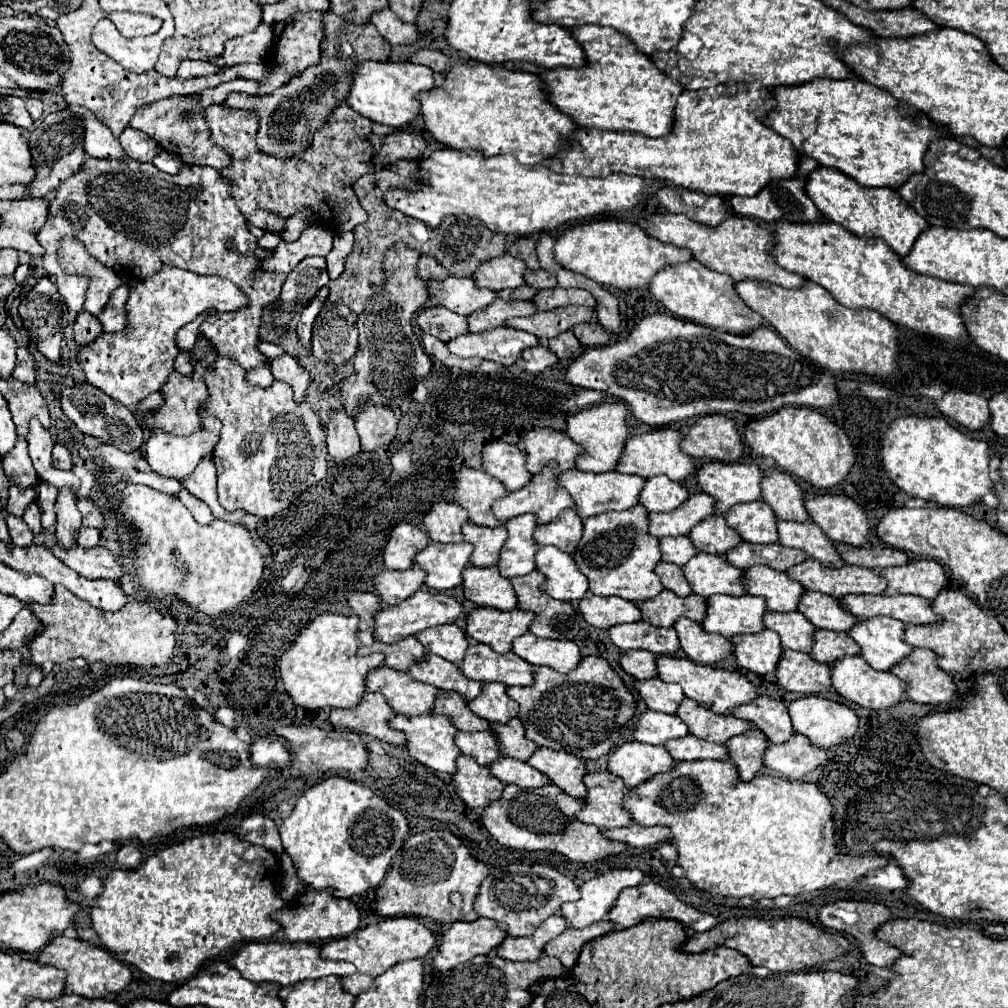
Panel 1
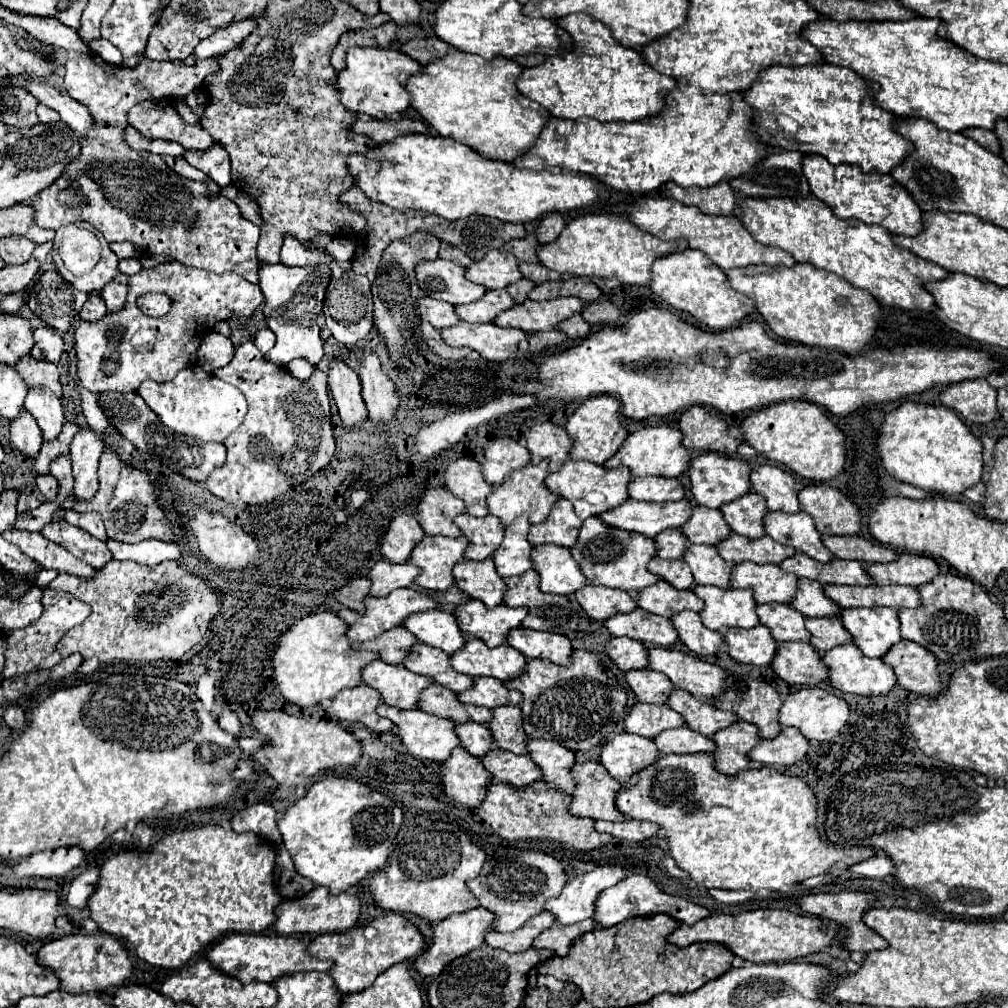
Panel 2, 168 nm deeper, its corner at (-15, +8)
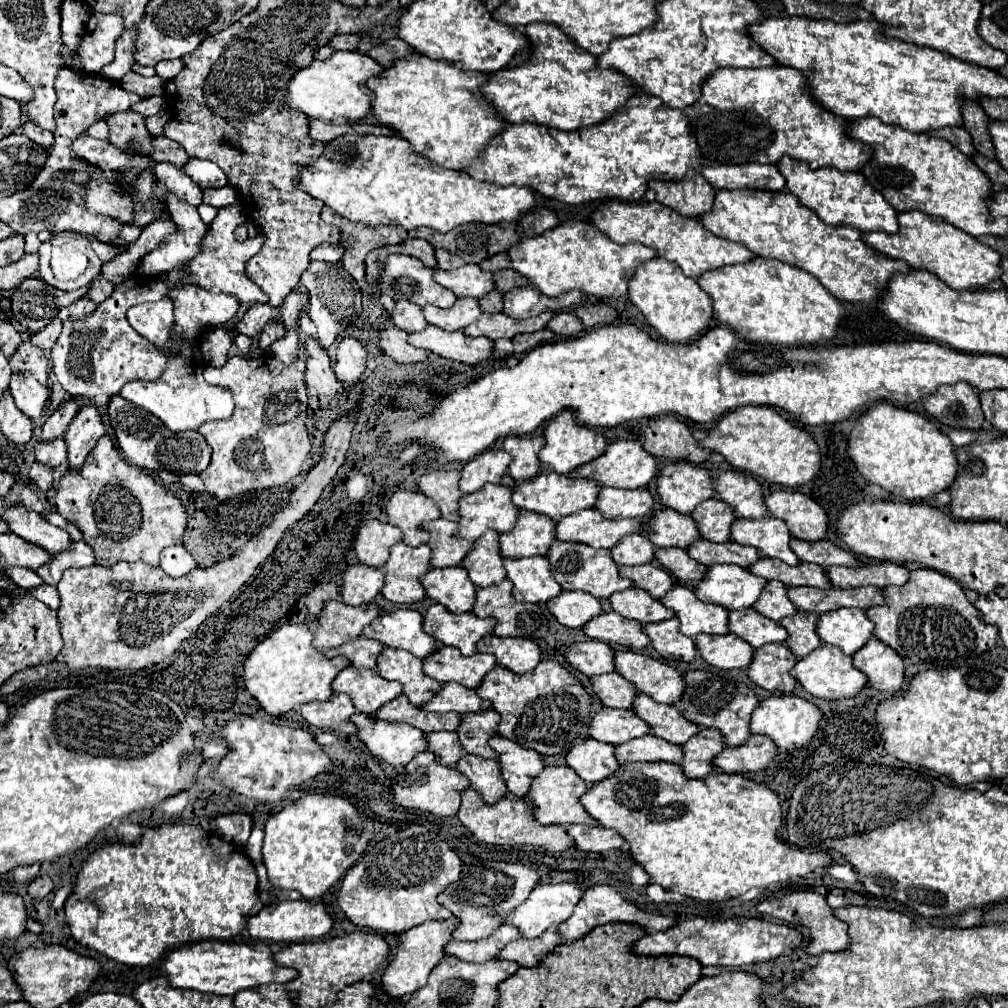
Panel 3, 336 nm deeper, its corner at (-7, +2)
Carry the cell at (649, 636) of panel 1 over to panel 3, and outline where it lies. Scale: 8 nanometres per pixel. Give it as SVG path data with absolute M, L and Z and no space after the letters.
M615 611L601 613L599 617L593 617L591 621L587 621L583 625L583 633L589 639L597 639L603 643L617 643L633 651L641 651L649 645L641 629L641 623L619 617Z

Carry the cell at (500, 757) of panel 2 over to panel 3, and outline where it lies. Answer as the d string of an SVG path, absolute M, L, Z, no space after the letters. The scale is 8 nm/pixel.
M463 755L455 763L455 769L469 779L469 787L475 789L485 803L495 803L507 793L503 777L499 777L499 763L495 759Z

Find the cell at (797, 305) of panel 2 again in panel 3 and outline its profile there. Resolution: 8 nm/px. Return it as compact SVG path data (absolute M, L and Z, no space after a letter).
M755 257L747 263L705 271L703 275L697 277L697 283L711 297L713 319L729 325L739 337L749 341L775 343L775 345L813 345L817 341L829 341L833 339L845 311L841 301L831 297L831 293L827 293L827 289L819 285L819 281L815 281L805 271L789 267L787 263L781 263L777 259Z

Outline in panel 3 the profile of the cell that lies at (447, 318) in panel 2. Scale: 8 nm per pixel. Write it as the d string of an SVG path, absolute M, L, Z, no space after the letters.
M401 299L401 301L395 303L395 309L389 315L389 321L395 327L407 331L407 333L419 331L419 329L427 327L427 321L423 321L421 307L415 307L415 305L411 305L411 301L405 301L405 299Z

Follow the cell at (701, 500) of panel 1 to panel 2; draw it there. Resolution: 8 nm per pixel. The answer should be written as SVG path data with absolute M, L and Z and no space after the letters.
M627 499L617 509L605 511L601 519L619 529L637 531L647 537L659 535L665 529L683 527L693 513L693 501L681 499L675 503L647 503L647 501L635 501Z

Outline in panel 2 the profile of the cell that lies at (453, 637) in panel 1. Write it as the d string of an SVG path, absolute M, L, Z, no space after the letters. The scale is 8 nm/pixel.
M425 611L423 615L411 615L403 627L409 629L421 643L443 649L447 653L459 651L467 643L453 613Z

